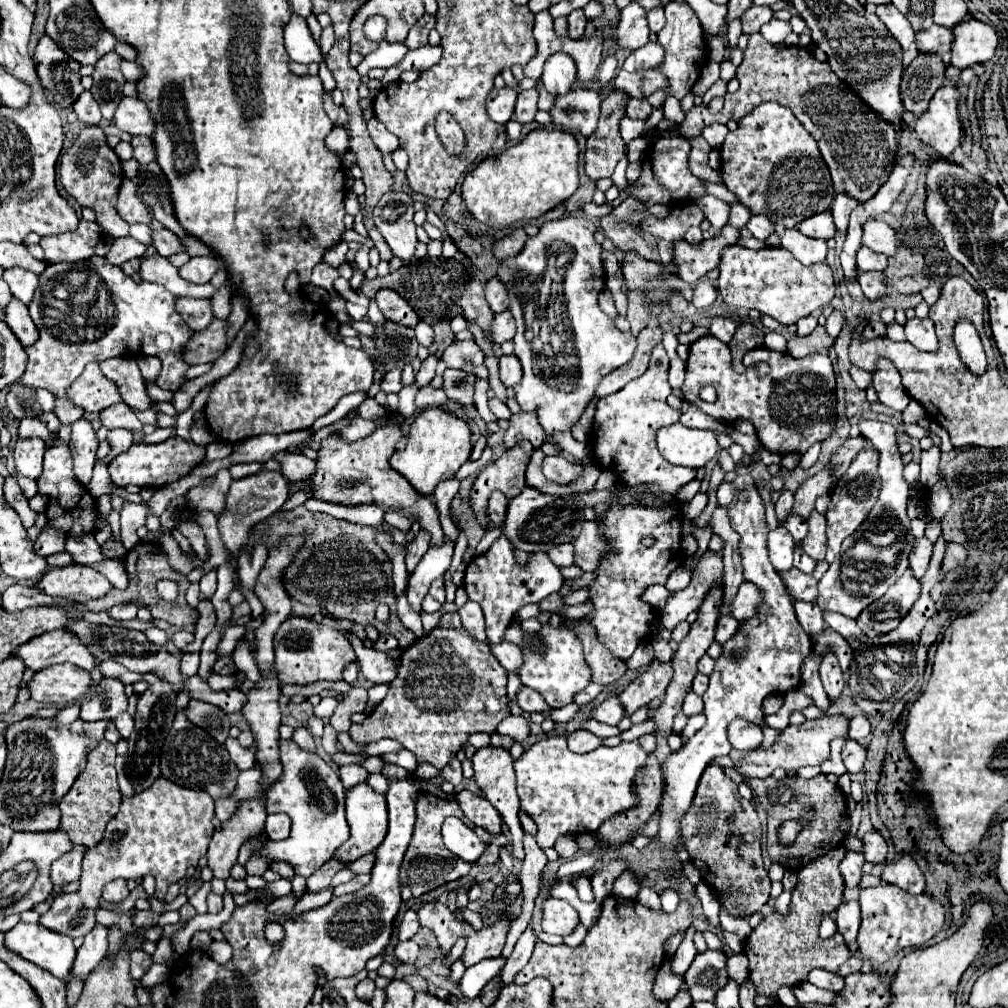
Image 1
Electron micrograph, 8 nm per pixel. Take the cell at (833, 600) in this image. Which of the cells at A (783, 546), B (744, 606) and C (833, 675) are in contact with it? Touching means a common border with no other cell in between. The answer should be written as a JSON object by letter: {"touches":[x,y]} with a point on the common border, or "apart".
{"A":"apart","B":"apart","C":"apart"}

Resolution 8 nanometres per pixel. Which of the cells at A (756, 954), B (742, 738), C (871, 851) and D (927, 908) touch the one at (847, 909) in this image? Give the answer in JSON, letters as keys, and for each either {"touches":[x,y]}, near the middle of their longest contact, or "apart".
{"A":{"touches":[843,938]},"B":"apart","C":"apart","D":{"touches":[859,921]}}

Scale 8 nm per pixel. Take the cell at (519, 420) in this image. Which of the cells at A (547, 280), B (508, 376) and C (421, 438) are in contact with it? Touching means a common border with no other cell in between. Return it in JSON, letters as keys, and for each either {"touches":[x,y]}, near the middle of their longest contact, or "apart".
{"A":{"touches":[539,421]},"B":"apart","C":"apart"}

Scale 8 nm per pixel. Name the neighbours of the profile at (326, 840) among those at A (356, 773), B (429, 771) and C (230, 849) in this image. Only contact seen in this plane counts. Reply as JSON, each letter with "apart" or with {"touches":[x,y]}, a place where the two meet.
{"A":{"touches":[341,781]},"B":"apart","C":{"touches":[263,805]}}

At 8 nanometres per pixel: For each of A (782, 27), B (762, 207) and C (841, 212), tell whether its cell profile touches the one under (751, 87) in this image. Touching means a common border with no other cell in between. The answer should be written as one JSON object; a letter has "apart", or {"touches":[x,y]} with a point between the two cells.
{"A":{"touches":[766,39]},"B":{"touches":[804,129]},"C":{"touches":[849,196]}}

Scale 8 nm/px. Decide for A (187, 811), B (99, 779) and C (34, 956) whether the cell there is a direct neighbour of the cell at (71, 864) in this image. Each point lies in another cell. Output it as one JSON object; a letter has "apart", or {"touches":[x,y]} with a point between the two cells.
{"A":{"touches":[80,865]},"B":{"touches":[82,844]},"C":"apart"}

